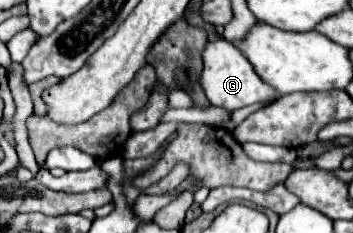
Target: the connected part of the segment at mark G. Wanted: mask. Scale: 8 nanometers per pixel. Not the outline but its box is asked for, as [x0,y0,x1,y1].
[200,40,276,112]

